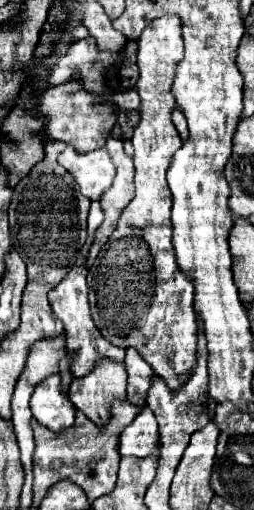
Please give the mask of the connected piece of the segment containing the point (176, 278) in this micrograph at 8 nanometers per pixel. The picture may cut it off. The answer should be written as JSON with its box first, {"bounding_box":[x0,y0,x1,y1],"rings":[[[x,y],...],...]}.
{"bounding_box":[88,16,196,388],"rings":[[[162,16],[152,20],[138,38],[138,70],[140,78],[136,82],[136,90],[140,94],[140,124],[134,130],[134,166],[136,166],[136,196],[124,208],[116,230],[100,250],[94,266],[88,270],[88,288],[90,288],[90,310],[92,318],[102,332],[102,336],[120,348],[136,348],[148,364],[154,368],[154,374],[166,380],[170,388],[182,386],[190,368],[196,362],[196,312],[194,312],[194,284],[190,278],[178,268],[174,260],[172,248],[172,194],[166,182],[166,170],[170,166],[172,154],[182,146],[182,140],[170,120],[170,114],[176,106],[174,96],[170,94],[170,86],[174,80],[174,68],[182,60],[182,36],[180,36],[180,20],[178,16]]]}

